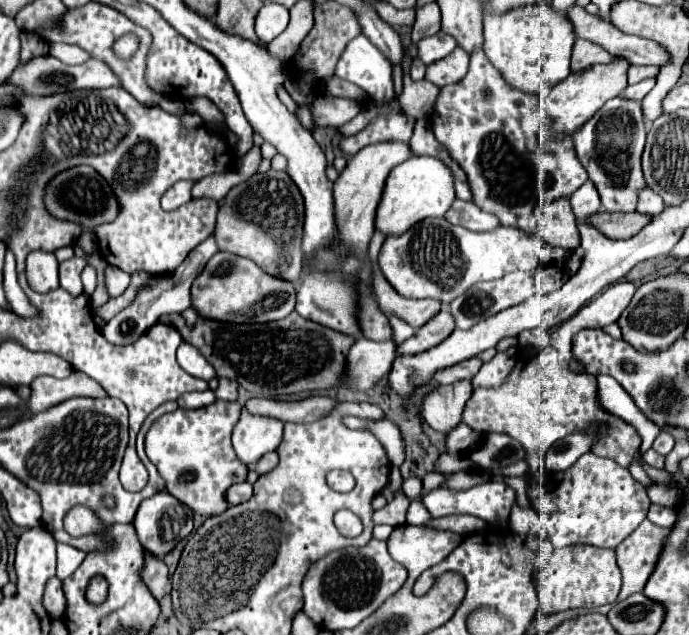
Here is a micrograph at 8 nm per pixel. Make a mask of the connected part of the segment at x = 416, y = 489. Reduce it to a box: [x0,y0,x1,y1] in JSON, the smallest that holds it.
[402,477,422,501]

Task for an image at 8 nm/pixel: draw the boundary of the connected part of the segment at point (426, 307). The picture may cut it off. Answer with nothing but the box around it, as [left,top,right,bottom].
[368,233,442,329]

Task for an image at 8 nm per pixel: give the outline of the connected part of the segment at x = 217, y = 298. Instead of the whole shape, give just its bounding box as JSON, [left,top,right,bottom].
[192,253,294,323]

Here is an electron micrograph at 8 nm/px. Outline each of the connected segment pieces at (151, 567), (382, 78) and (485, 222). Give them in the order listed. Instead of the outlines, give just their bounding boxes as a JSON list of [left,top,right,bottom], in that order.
[[140,551,168,599],[336,35,394,101],[444,199,500,231]]

